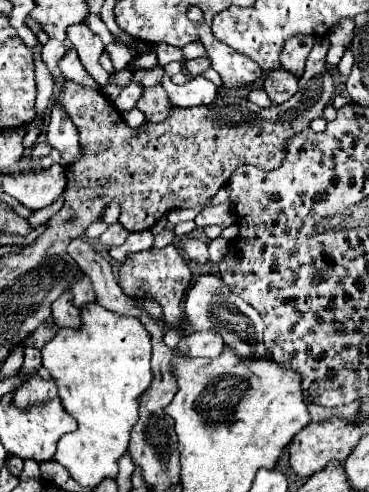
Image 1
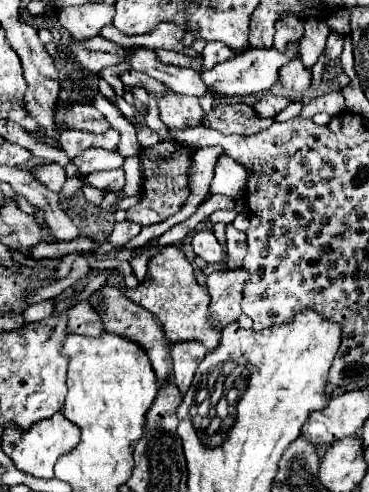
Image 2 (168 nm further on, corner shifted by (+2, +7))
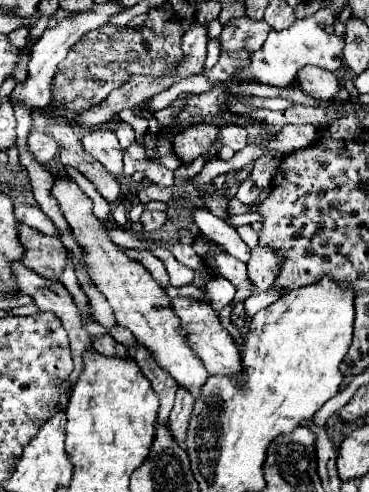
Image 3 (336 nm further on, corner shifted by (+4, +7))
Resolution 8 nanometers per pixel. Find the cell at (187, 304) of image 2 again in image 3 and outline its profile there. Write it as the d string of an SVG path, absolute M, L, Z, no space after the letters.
M178 296L178 298L172 300L172 308L174 308L176 316L182 320L182 328L184 328L184 332L188 332L188 342L192 344L192 350L204 362L208 374L228 376L228 378L236 378L236 376L244 374L242 356L240 356L232 336L228 334L228 330L224 330L220 326L220 320L218 320L216 312L206 302L198 302L198 300L192 300L192 298L180 298Z

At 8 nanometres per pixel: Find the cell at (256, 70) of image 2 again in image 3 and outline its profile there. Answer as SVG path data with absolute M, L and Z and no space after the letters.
M314 18L296 20L290 28L276 32L272 30L262 44L260 50L252 52L252 64L240 72L236 72L236 78L254 78L258 82L270 84L270 86L288 86L300 68L304 66L318 66L330 72L336 72L344 64L344 36L338 36L336 32L326 32L322 24L318 24Z

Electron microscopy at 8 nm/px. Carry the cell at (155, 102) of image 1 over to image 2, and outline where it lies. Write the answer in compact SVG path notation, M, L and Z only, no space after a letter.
M176 92L162 94L158 98L158 110L160 110L160 120L168 128L198 126L204 116L204 112L198 104L198 98L176 94Z

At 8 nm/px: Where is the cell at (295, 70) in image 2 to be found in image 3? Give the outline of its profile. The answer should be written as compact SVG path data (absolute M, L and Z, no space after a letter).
M302 68L298 80L302 92L316 100L334 100L344 88L334 72L324 72L320 68Z

